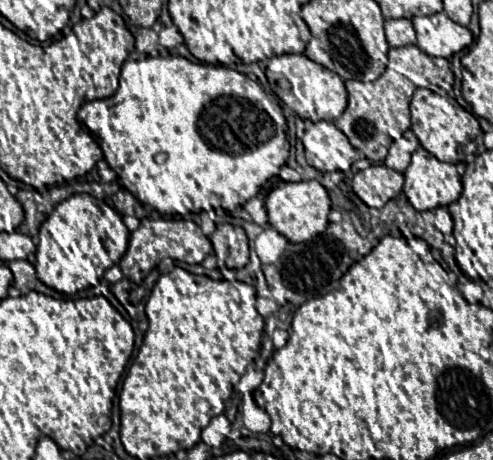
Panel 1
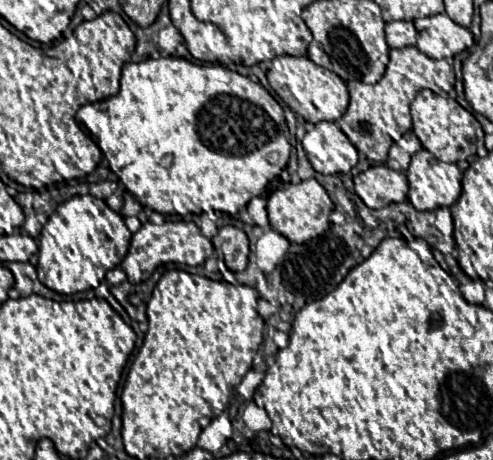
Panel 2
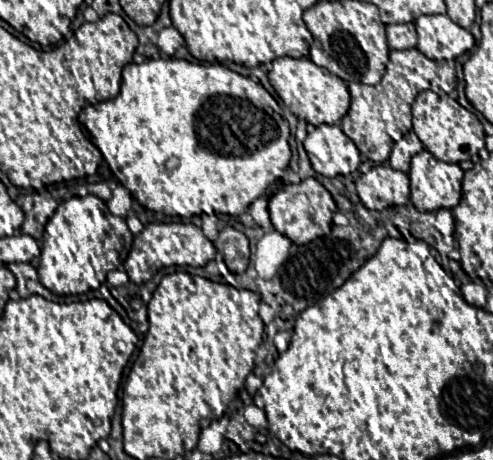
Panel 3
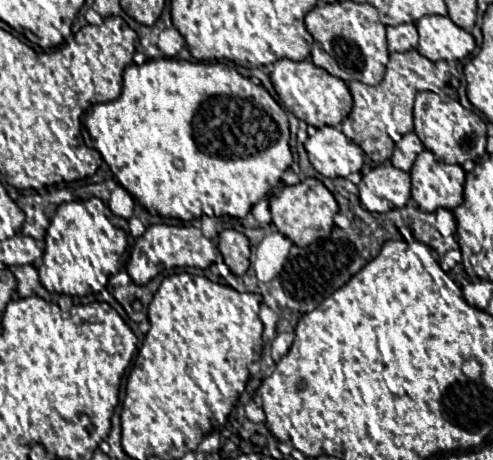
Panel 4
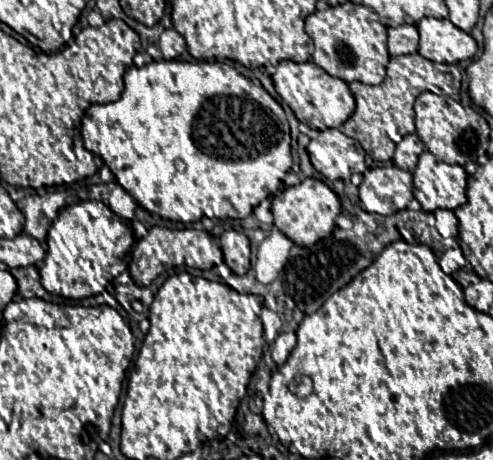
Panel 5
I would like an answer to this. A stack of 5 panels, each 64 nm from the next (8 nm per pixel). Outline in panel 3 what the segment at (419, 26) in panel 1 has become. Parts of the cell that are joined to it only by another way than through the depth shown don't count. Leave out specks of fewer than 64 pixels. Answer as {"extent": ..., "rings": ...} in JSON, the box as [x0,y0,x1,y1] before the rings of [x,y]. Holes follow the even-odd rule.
{"extent":[416,16,474,60],"rings":[[[420,16],[416,22],[418,50],[430,60],[454,60],[474,48],[474,36],[448,16]]]}

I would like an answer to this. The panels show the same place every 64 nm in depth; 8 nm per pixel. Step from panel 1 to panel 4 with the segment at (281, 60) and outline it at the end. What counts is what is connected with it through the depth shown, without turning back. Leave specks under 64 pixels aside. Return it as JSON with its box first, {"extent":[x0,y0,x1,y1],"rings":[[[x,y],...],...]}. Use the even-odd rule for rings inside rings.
{"extent":[270,58,352,128],"rings":[[[282,58],[274,64],[274,70],[270,74],[270,80],[274,84],[274,90],[282,104],[294,112],[294,116],[314,128],[322,126],[338,126],[352,110],[352,94],[348,90],[348,84],[336,76],[330,76],[326,70],[318,68],[310,60],[294,62],[288,58]]]}

